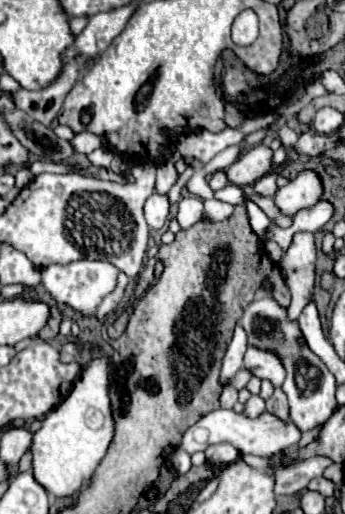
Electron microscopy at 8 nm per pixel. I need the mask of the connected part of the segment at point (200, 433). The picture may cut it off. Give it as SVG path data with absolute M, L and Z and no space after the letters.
M218 408L210 414L206 414L204 418L200 418L194 426L190 426L180 442L180 448L188 454L194 454L198 450L206 450L210 444L218 444L218 442L230 442L238 448L240 454L256 454L262 458L272 458L280 452L284 452L286 448L294 446L300 440L300 430L292 424L292 422L284 422L280 420L276 414L264 410L260 416L250 418L244 414L238 414L234 410L224 410Z

